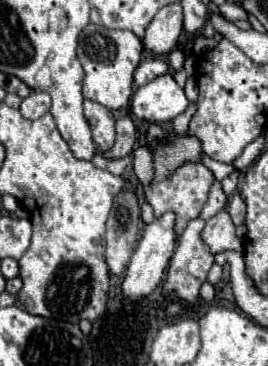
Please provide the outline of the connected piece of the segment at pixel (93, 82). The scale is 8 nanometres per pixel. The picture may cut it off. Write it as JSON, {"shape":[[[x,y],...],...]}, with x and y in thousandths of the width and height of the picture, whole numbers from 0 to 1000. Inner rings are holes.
{"shape":[[[321,68],[291,112],[291,161],[313,183],[306,254],[321,270],[388,287],[410,303],[440,303],[485,281],[500,194],[530,161],[530,117],[485,85],[425,85],[381,68]]]}

